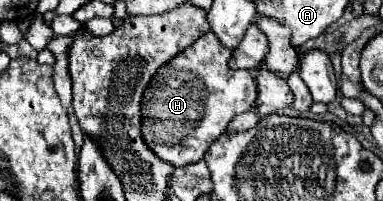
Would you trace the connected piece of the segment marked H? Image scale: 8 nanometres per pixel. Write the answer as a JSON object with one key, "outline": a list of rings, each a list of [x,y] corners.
{"outline":[[[206,32],[192,46],[188,46],[182,54],[172,58],[172,62],[164,64],[150,86],[144,92],[142,102],[142,134],[146,144],[154,150],[154,154],[172,166],[188,166],[200,162],[208,146],[224,132],[224,128],[232,122],[236,114],[246,112],[256,100],[256,84],[248,70],[230,70],[228,60],[232,50],[220,44],[214,32]]]}

